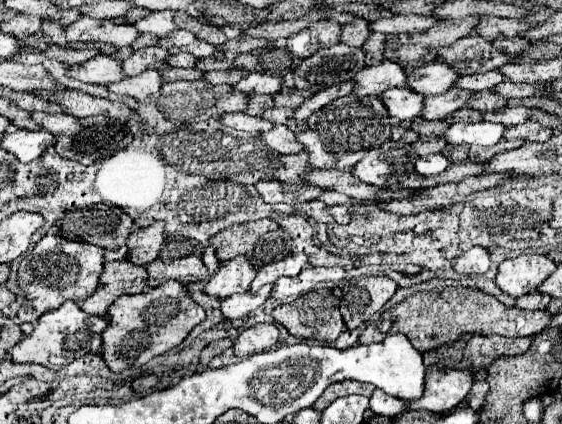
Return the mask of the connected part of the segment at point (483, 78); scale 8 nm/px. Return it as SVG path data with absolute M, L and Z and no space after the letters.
M499 69L487 71L487 73L475 73L475 75L463 75L457 79L457 87L461 89L471 89L471 91L483 91L483 89L493 89L495 85L499 85L501 81L505 81L505 75Z

